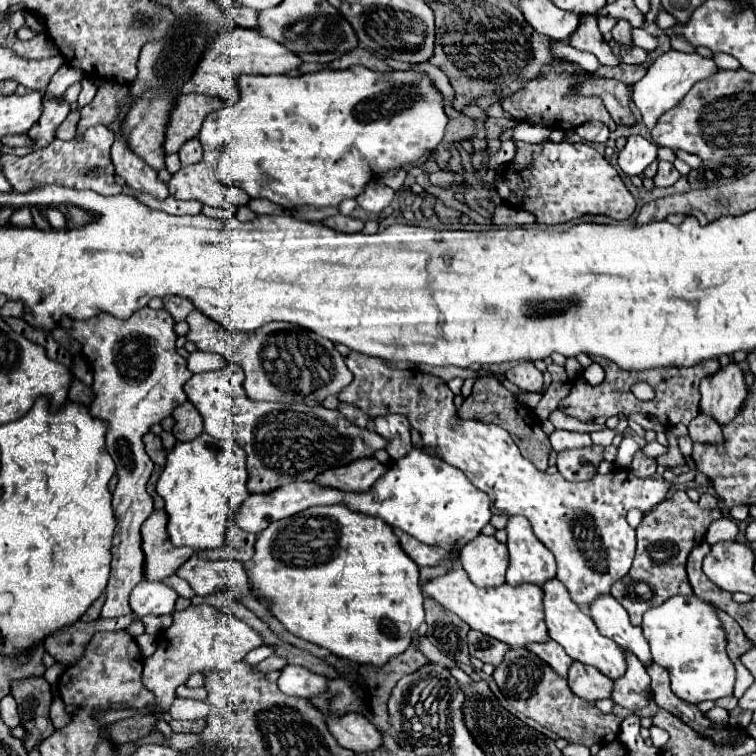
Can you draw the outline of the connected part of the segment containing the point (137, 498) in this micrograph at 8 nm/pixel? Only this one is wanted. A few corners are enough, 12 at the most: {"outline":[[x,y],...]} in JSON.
{"outline":[[97,313],[67,333],[117,467],[101,617],[131,615],[153,461],[141,437],[187,401],[175,319]]}

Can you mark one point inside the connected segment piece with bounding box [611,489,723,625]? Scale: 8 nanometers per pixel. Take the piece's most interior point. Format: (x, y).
(668, 533)

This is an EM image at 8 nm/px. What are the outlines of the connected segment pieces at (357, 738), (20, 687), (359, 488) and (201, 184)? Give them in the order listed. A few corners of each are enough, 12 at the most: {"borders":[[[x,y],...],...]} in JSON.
{"borders":[[[323,713],[331,735],[345,749],[363,753],[383,743],[359,713],[335,719]],[[45,677],[11,681],[25,745],[37,743],[35,717],[47,717],[51,685]],[[375,457],[327,469],[315,481],[363,493],[389,469]],[[203,161],[181,167],[169,195],[209,207],[247,205],[243,189],[215,181]]]}

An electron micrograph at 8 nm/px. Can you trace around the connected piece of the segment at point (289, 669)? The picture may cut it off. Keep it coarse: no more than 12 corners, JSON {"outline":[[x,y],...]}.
{"outline":[[287,665],[277,685],[287,695],[311,699],[325,679]]}

